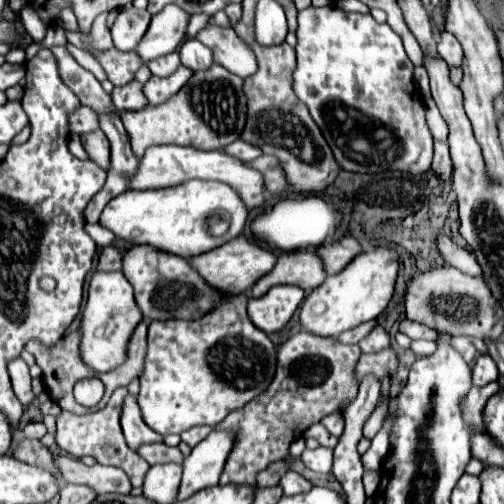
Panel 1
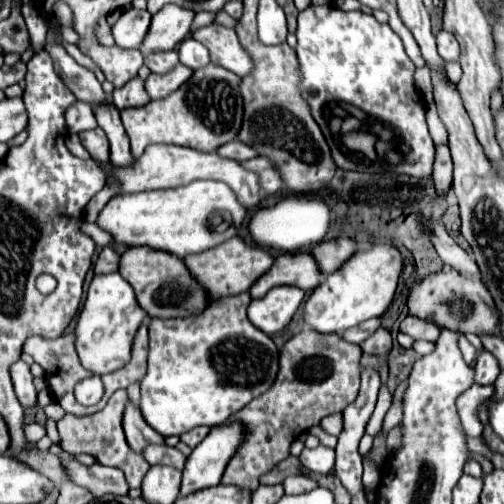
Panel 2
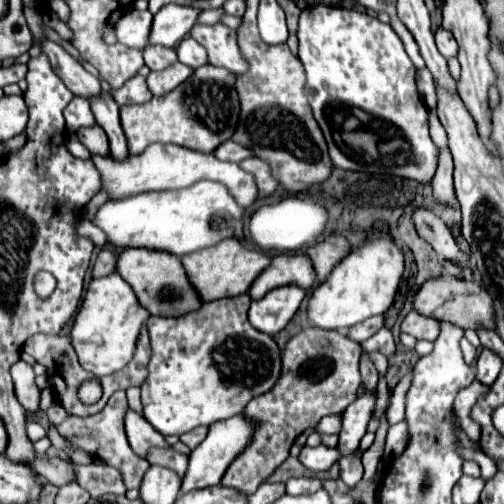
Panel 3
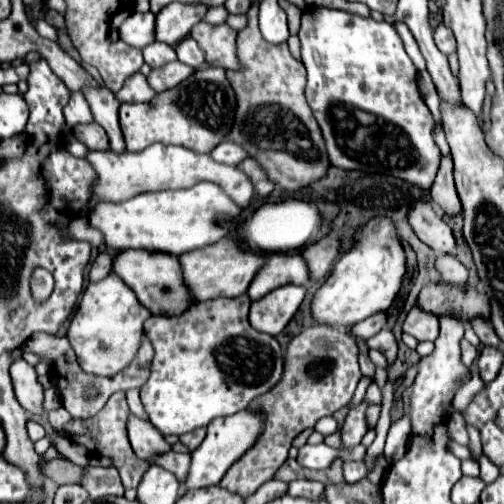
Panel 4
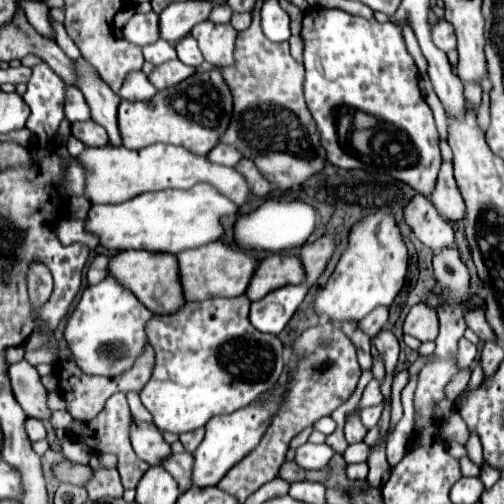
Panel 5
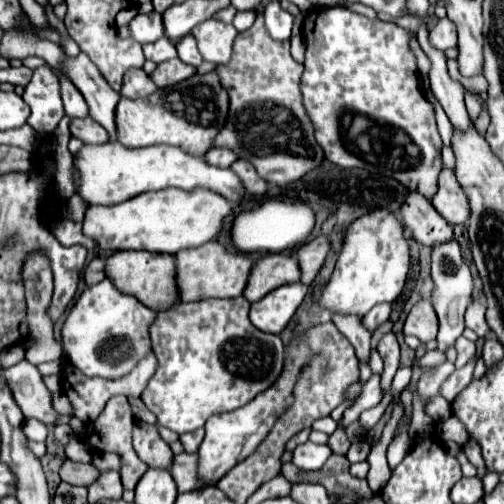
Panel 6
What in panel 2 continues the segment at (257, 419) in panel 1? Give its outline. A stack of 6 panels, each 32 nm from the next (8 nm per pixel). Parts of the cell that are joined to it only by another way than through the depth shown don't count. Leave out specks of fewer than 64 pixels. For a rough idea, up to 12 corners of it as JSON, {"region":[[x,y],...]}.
{"region":[[302,330],[280,350],[264,396],[226,424],[246,430],[222,484],[256,490],[290,444],[342,412],[362,352],[392,350],[360,346]]}

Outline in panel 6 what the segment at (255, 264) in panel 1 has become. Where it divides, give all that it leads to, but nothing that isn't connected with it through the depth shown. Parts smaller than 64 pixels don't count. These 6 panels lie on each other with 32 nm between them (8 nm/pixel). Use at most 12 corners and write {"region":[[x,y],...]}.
{"region":[[220,242],[176,254],[182,302],[236,298],[252,260]]}

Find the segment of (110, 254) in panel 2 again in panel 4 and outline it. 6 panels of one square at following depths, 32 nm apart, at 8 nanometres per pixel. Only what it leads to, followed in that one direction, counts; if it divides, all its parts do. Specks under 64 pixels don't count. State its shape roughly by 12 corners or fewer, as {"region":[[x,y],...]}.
{"region":[[100,252],[90,270],[90,280],[102,280],[112,272],[114,256]]}

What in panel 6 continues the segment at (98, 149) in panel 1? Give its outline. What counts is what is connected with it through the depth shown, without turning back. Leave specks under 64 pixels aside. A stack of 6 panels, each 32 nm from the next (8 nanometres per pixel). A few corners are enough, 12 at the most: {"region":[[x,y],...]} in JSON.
{"region":[[92,118],[72,120],[70,132],[84,144],[108,142]]}

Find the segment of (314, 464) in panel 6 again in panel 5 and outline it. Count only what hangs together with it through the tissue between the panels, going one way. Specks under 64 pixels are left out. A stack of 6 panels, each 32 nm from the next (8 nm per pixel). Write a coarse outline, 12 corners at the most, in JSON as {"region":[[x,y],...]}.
{"region":[[306,442],[296,450],[296,464],[322,470],[336,452],[328,444]]}

